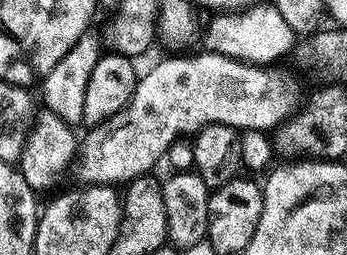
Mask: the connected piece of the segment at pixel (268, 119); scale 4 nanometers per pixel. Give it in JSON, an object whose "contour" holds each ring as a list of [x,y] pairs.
{"contour":[[[204,51],[194,57],[189,55],[169,55],[166,61],[153,65],[149,70],[140,74],[135,91],[123,107],[123,111],[116,113],[101,125],[94,125],[88,130],[86,137],[82,136],[75,160],[71,165],[71,172],[78,177],[81,185],[111,185],[120,186],[135,180],[136,177],[146,176],[149,169],[158,160],[164,158],[171,143],[196,135],[208,125],[229,125],[232,129],[244,131],[246,129],[276,130],[282,121],[294,112],[298,104],[293,94],[293,85],[289,77],[277,67],[254,65],[248,61],[238,61],[237,58],[225,53]]]}

